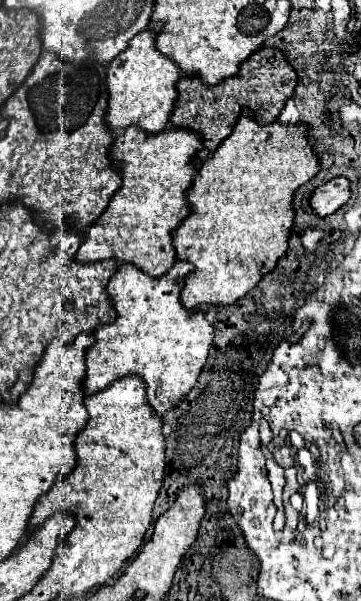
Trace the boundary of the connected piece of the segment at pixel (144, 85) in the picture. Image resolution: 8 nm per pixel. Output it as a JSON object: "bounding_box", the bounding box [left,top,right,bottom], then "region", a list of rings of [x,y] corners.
{"bounding_box":[104,30,180,136],"region":[[[142,30],[136,34],[128,48],[118,54],[108,64],[108,108],[104,114],[104,122],[112,136],[118,136],[124,128],[136,126],[146,134],[164,132],[170,120],[170,112],[176,100],[176,80],[180,78],[180,70],[172,60],[162,56],[154,48],[154,34],[150,30]]]}

